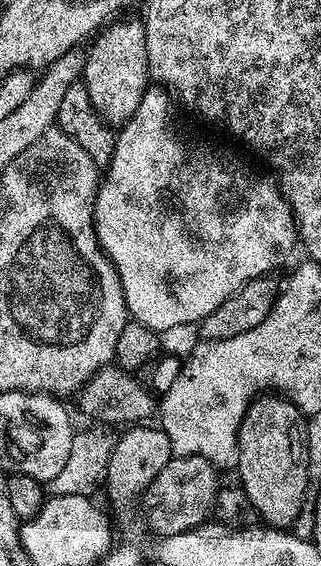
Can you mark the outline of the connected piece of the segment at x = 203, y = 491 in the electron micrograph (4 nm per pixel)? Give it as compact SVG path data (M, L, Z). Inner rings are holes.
M200 456L171 457L168 464L152 480L146 489L145 525L158 533L159 539L176 536L180 532L188 532L192 528L203 525L211 517L214 508L214 498L220 489L218 483L219 471L207 458Z

